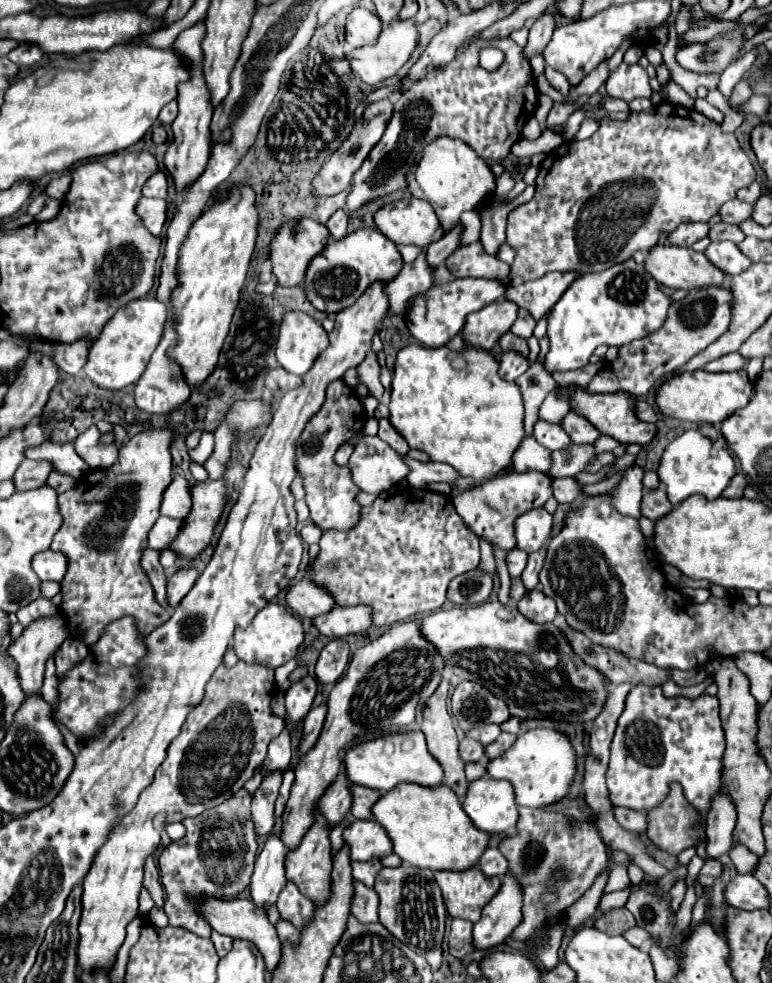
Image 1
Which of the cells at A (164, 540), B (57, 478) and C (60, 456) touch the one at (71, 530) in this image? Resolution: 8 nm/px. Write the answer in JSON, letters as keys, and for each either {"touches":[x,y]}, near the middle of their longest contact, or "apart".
{"A":{"touches":[149,531]},"B":{"touches":[69,489]},"C":{"touches":[84,475]}}

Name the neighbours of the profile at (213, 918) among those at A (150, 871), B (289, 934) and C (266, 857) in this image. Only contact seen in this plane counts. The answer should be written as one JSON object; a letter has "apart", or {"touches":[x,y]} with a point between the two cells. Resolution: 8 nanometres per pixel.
{"A":"apart","B":{"touches":[277,933]},"C":{"touches":[255,903]}}

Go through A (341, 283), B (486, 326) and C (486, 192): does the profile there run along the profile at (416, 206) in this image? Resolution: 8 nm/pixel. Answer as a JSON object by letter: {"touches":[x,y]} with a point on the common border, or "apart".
{"A":{"touches":[386,236]},"B":"apart","C":{"touches":[421,199]}}

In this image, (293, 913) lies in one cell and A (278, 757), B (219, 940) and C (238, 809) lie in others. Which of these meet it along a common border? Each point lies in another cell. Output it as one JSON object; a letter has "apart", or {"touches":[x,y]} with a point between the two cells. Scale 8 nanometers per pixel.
{"A":"apart","B":"apart","C":"apart"}

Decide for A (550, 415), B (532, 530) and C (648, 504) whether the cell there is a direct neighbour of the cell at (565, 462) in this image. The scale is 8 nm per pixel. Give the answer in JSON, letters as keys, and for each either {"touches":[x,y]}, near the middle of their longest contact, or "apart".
{"A":"apart","B":"apart","C":"apart"}

